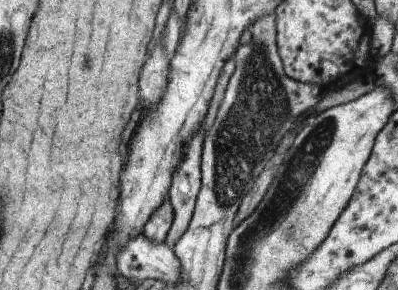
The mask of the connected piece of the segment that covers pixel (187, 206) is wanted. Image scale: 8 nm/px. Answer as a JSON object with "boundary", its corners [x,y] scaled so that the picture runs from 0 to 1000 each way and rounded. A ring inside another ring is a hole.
{"boundary":[[[497,459],[467,510],[465,548],[447,569],[435,610],[435,645],[425,666],[435,721],[435,766],[415,824],[415,841],[435,855],[447,824],[472,790],[505,641],[505,534],[510,521],[508,459]]]}

